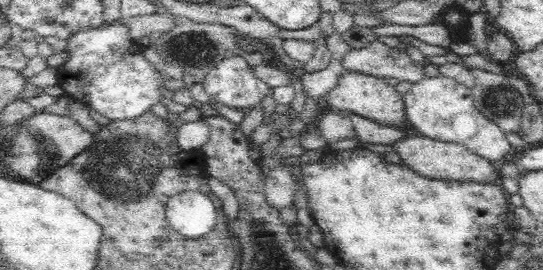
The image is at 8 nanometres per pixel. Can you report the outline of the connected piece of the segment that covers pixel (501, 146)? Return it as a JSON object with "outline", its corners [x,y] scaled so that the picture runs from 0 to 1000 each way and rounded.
{"outline":[[[825,281],[779,285],[740,356],[744,433],[761,493],[803,522],[845,526],[867,563],[917,619],[936,596],[947,552],[923,474],[873,400],[869,326]]]}

